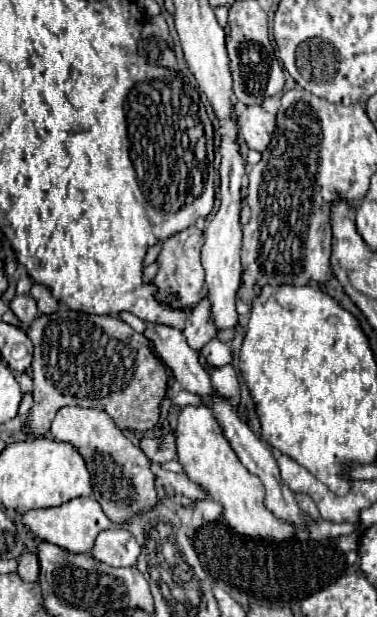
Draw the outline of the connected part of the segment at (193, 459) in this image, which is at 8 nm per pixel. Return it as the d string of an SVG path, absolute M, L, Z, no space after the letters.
M185 406L181 408L181 414L177 416L177 454L179 462L183 464L185 474L189 476L191 482L197 482L207 494L209 500L215 500L223 506L223 520L227 526L247 538L261 538L269 542L283 542L289 538L299 538L299 540L323 540L323 538L339 538L351 534L355 528L349 522L329 522L329 520L317 520L309 526L299 526L299 524L289 524L281 522L271 510L265 508L265 486L263 482L251 474L237 458L233 452L231 444L223 436L221 426L217 424L213 412L207 406Z

